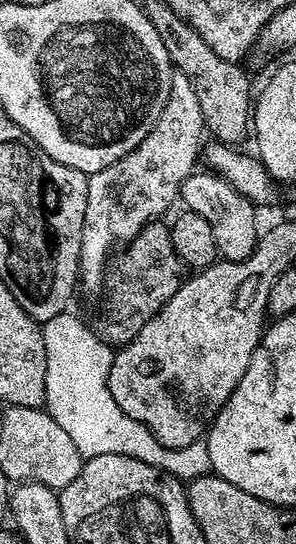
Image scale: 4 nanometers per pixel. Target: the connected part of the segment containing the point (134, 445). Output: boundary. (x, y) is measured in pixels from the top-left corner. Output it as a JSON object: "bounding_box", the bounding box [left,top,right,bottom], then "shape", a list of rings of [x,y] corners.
{"bounding_box":[43,312,210,480],"shape":[[[66,312],[59,316],[51,316],[51,320],[43,323],[43,348],[47,348],[47,388],[45,389],[44,409],[71,436],[75,443],[75,448],[79,448],[82,459],[94,458],[95,456],[131,456],[135,460],[143,460],[143,464],[151,464],[168,474],[175,475],[182,480],[192,480],[210,473],[209,453],[204,441],[191,444],[187,448],[167,448],[159,441],[150,430],[139,420],[131,420],[115,404],[115,396],[111,396],[109,387],[109,373],[113,363],[114,347],[97,337],[92,329],[85,327],[85,322],[81,318],[76,318],[73,312]]]}

